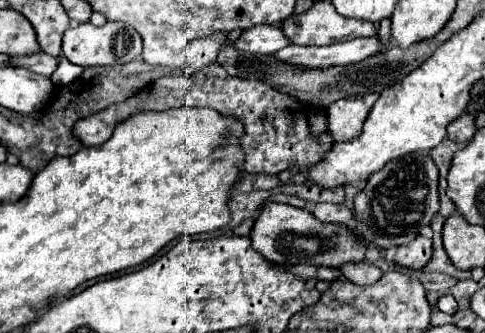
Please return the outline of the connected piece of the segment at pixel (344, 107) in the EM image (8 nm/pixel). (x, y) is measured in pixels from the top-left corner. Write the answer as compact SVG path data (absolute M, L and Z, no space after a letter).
M353 96L353 98L341 98L333 102L327 108L327 120L329 120L329 132L335 142L345 142L351 138L357 138L361 134L361 128L375 104L377 96Z

